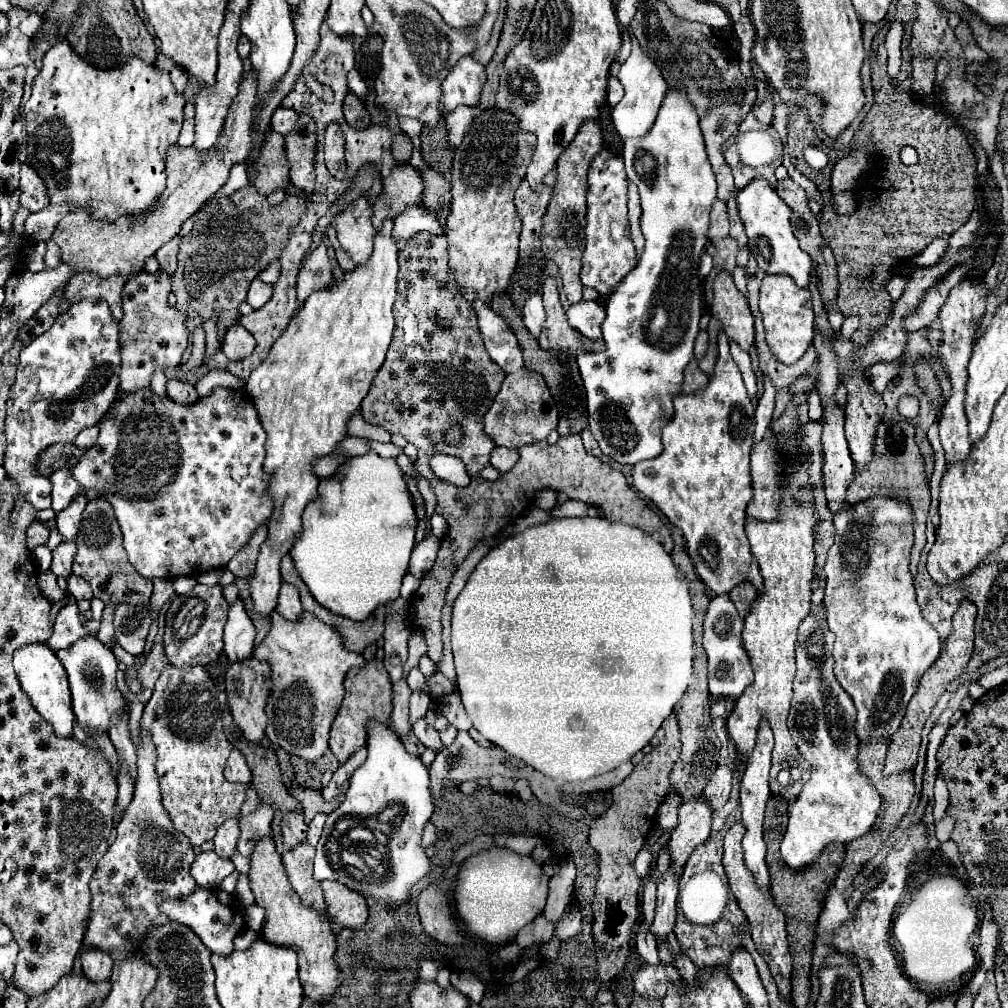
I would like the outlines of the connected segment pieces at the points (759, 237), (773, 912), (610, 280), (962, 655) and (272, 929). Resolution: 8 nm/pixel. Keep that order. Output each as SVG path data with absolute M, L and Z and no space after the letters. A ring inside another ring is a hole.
M764 180L750 182L744 190L738 192L736 202L738 202L738 208L740 208L740 218L742 218L742 222L746 226L746 232L748 232L750 252L756 258L758 266L762 270L766 270L766 274L786 274L796 282L796 286L806 288L808 282L810 282L812 262L810 262L810 256L800 248L798 238L792 232L792 226L790 226L792 210L778 198L778 194ZM760 242L768 244L766 254L762 254L762 250L758 246Z
M738 820L734 822L726 836L724 836L724 868L726 868L726 876L728 876L728 884L732 894L738 900L738 906L742 908L742 912L748 918L750 924L750 936L756 944L756 950L760 952L760 956L764 958L764 962L770 966L770 972L774 976L774 982L778 984L778 990L782 996L790 996L790 972L792 972L792 958L788 952L788 942L786 942L786 920L784 920L784 912L778 908L778 904L774 902L772 894L764 888L760 888L754 880L754 874L750 874L746 862L744 862L744 854L742 854L742 836L744 836L746 828L744 824Z
M600 150L588 172L588 214L586 214L586 248L582 254L580 280L584 286L598 290L602 296L618 286L620 278L636 266L636 248L628 226L628 178L620 156Z
M962 600L956 614L952 616L952 630L950 630L950 636L944 642L944 648L942 648L938 660L922 676L922 680L918 684L918 690L916 690L916 694L912 696L912 700L906 708L906 714L902 718L900 728L890 738L886 766L884 766L886 774L894 774L894 772L900 772L900 770L912 770L914 768L918 748L920 748L920 732L922 732L922 726L924 726L926 718L930 716L932 708L936 706L938 696L946 690L948 682L952 682L954 678L958 678L966 672L966 664L968 664L968 660L974 652L974 620L976 620L976 606L970 600Z
M262 836L254 852L250 856L250 888L254 892L256 904L266 910L266 922L262 928L262 938L276 946L288 946L294 948L300 956L300 982L304 988L304 996L308 996L314 1002L328 1002L332 994L336 992L340 980L338 980L338 968L334 964L334 952L336 952L336 936L332 932L332 926L324 912L314 910L302 902L302 898L296 894L292 884L288 882L288 874L284 874L280 854L276 852L272 836Z

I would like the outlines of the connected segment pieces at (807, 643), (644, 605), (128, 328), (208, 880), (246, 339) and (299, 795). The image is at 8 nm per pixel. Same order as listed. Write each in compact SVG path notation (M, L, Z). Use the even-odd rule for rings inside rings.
M824 606L812 610L798 628L796 642L796 678L794 698L788 714L790 734L800 754L810 762L810 780L804 784L796 802L788 808L788 828L780 844L784 862L798 870L820 854L830 842L850 842L864 836L878 814L880 794L876 794L866 774L860 774L856 762L858 736L854 732L856 710L852 698L836 682L832 672L832 642L834 634L828 630Z
M520 368L518 372L512 372L512 374L508 374L506 376L506 380L502 382L502 388L500 388L500 392L496 394L496 398L494 398L494 402L492 402L492 406L490 406L490 410L486 412L486 416L484 416L484 432L490 436L490 438L494 438L494 442L498 444L498 446L506 446L506 448L520 448L520 460L518 460L518 464L510 470L510 472L504 472L498 480L492 482L492 484L508 484L508 492L506 494L512 494L512 484L516 484L516 490L520 490L522 494L524 494L524 500L526 500L526 506L524 506L524 510L522 510L522 514L524 514L525 510L528 509L533 505L536 493L542 489L548 488L548 490L554 490L554 492L564 492L570 500L580 500L580 502L586 502L586 504L596 504L598 506L598 510L608 518L608 520L616 520L616 522L622 522L624 520L624 524L628 524L628 526L624 526L624 528L630 528L630 526L636 526L636 528L640 528L640 530L644 530L644 532L648 532L650 536L654 536L656 540L654 540L654 568L648 568L646 570L646 566L644 566L644 570L642 572L628 572L628 566L626 564L620 564L620 570L618 570L618 562L616 562L616 568L614 568L614 572L612 574L608 574L606 576L606 572L604 572L604 576L602 576L602 570L598 570L598 566L594 564L594 566L574 566L574 558L576 558L576 548L574 550L568 550L568 548L564 548L564 534L566 534L566 526L568 526L568 522L566 522L566 518L552 518L550 522L546 522L546 524L540 524L540 526L534 526L534 528L528 528L528 530L524 530L524 532L520 532L518 536L512 536L512 538L506 538L502 544L498 544L496 548L492 548L480 562L478 562L478 566L474 568L474 572L470 574L470 578L468 578L468 582L466 582L466 586L464 586L464 590L458 594L458 598L456 598L456 602L453 604L452 610L452 623L451 623L451 647L452 647L452 654L455 664L455 671L456 671L456 687L460 690L460 694L462 694L462 702L464 702L464 706L466 706L466 710L468 710L468 714L470 714L470 718L472 718L472 722L474 722L474 728L486 738L486 740L490 740L492 744L496 744L496 746L500 746L500 748L504 748L506 752L510 752L512 756L516 756L516 758L520 758L522 762L526 762L528 766L532 766L532 768L536 768L538 772L542 772L542 774L546 774L546 776L550 776L550 778L562 778L562 780L566 780L566 782L582 782L582 780L588 780L588 778L594 778L594 776L600 776L600 774L606 774L608 770L614 770L616 766L620 766L622 762L628 762L638 750L642 750L650 740L652 740L652 736L656 734L656 730L662 726L662 722L664 722L664 718L672 712L672 708L676 706L676 702L682 698L682 694L686 692L686 688L688 688L688 678L690 678L690 674L692 674L692 656L694 656L694 638L692 638L692 604L690 604L690 594L688 594L688 586L686 586L686 578L682 576L682 572L672 564L672 558L668 556L670 552L672 552L672 538L670 538L670 532L666 530L666 526L662 524L662 520L658 518L658 514L654 514L648 506L646 506L646 502L642 500L642 498L638 498L638 494L630 488L630 484L628 484L628 480L624 478L624 474L620 472L620 470L614 470L610 464L604 464L604 462L600 462L598 458L594 458L592 454L588 454L586 450L584 450L584 446L582 446L582 438L580 438L580 434L570 434L570 436L562 436L556 444L548 444L544 438L554 430L558 426L558 408L556 408L556 404L554 404L554 398L552 398L552 394L550 394L550 390L548 390L548 386L546 386L546 382L544 382L544 378L540 376L540 374L536 374L536 372L532 372L532 370L528 370L528 368Z
M158 270L156 274L140 274L130 278L124 286L124 318L120 320L120 348L122 348L122 370L120 390L134 392L150 386L154 370L174 368L182 362L182 354L188 346L188 332L184 326L184 314L174 306L168 306L170 276Z
M202 852L196 856L190 872L198 886L214 890L234 872L234 864L228 858L220 858L216 852Z
M234 324L232 328L228 328L228 332L224 334L224 340L222 340L222 352L230 360L244 360L246 356L252 354L254 346L256 346L256 342L254 342L252 334L240 324Z
M290 786L288 792L302 804L306 822L312 822L312 818L314 818L318 812L330 814L330 812L336 808L336 802L326 802L318 790L308 790L308 788Z

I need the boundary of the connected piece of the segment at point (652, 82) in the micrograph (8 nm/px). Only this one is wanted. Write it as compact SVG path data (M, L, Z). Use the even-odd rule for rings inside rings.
M632 38L632 52L630 52L628 60L622 62L620 72L618 72L618 80L624 86L624 98L612 110L614 128L618 130L618 134L622 138L644 136L652 128L652 122L656 120L656 114L658 114L658 108L662 104L662 98L664 98L664 92L666 92L668 84L662 78L662 72L656 66L656 62L642 52L636 38Z

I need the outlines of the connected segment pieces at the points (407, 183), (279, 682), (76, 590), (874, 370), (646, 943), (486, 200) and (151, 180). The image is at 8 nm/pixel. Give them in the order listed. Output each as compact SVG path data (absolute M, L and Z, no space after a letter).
M396 164L390 176L382 178L380 196L372 202L372 224L380 230L386 218L396 218L404 206L422 204L422 178L410 164Z
M272 612L270 630L262 640L262 644L254 648L254 656L270 662L270 668L272 668L272 678L270 678L272 686L270 686L270 698L266 704L266 716L268 716L266 738L290 754L298 754L304 760L316 762L328 748L330 726L332 726L332 720L336 718L336 712L344 696L342 682L344 682L346 670L350 670L352 666L362 666L366 660L362 658L362 654L346 650L340 634L332 630L332 626L320 622L310 612L302 612L302 616L294 622L282 618L278 612Z
M74 574L68 578L68 594L74 600L92 600L92 588L88 586L88 582L84 582Z
M878 362L878 364L874 364L874 366L868 368L872 386L874 386L878 392L884 392L886 384L888 384L892 378L898 378L900 372L902 372L902 364L894 364L894 362Z
M644 924L640 926L640 930L638 930L638 934L636 934L636 950L638 950L638 954L640 954L646 962L650 962L650 964L660 962L660 960L658 960L658 950L656 950L656 936L654 936L652 930L646 928Z
M486 108L470 124L464 142L458 146L452 164L452 202L450 216L446 220L446 238L450 252L450 270L456 282L462 286L464 298L472 304L474 294L484 302L490 302L492 294L504 292L508 288L510 276L518 262L518 236L520 236L520 216L514 206L514 192L520 186L528 162L532 160L536 148L536 134L520 130L520 120L508 110Z
M68 40L58 42L54 48L50 48L44 58L42 58L42 68L38 72L38 76L32 82L32 96L24 106L24 116L26 116L26 132L28 132L28 162L34 166L34 170L42 176L42 180L48 186L50 192L50 200L54 204L60 202L70 202L74 208L78 206L88 206L94 218L106 218L106 220L116 220L120 214L138 214L148 210L154 200L160 196L160 190L164 190L166 186L166 168L164 168L164 158L166 158L166 150L168 146L176 144L178 134L180 134L180 126L184 122L184 96L178 96L172 82L170 82L170 74L160 70L156 64L150 64L138 56L130 56L122 66L118 68L96 68L92 64L88 64L80 54L74 52L74 48L68 44Z

